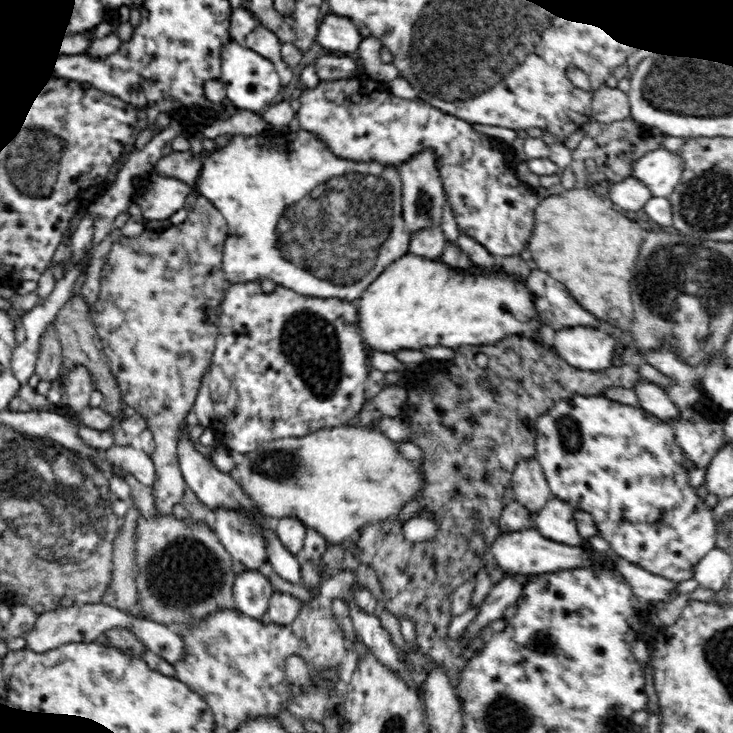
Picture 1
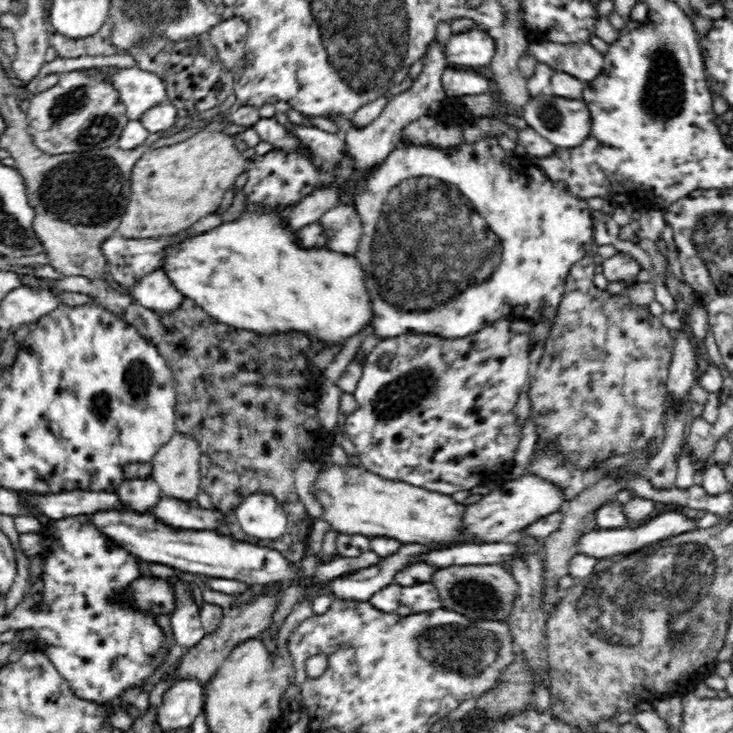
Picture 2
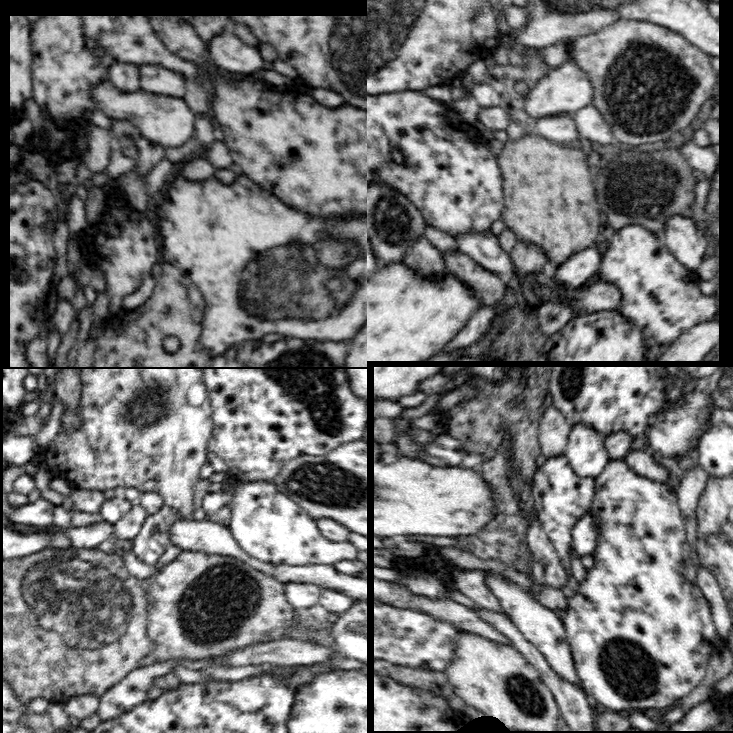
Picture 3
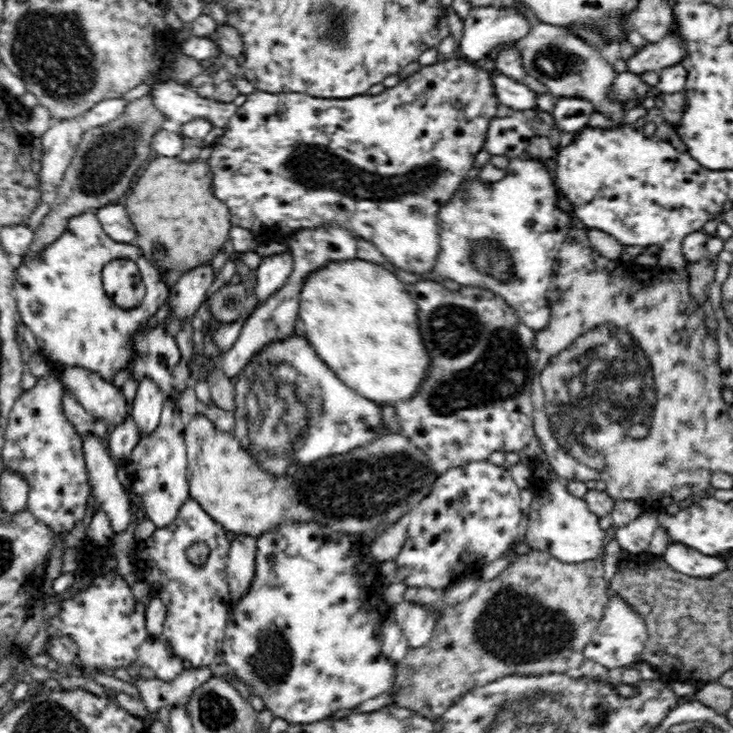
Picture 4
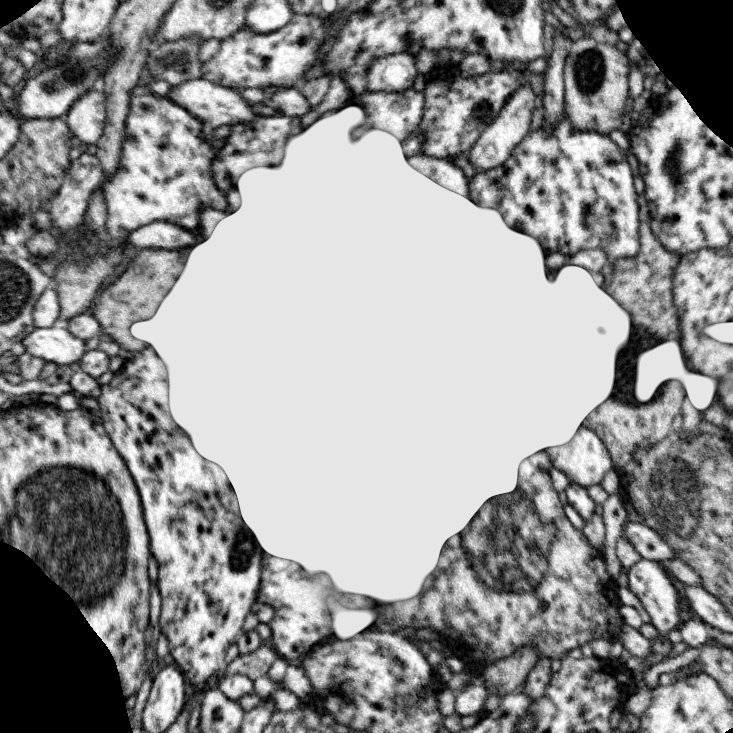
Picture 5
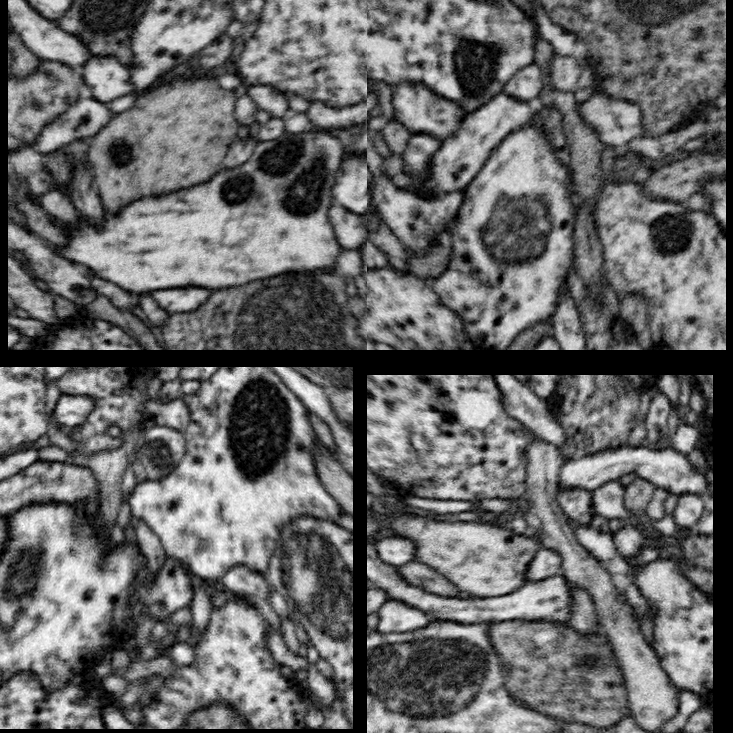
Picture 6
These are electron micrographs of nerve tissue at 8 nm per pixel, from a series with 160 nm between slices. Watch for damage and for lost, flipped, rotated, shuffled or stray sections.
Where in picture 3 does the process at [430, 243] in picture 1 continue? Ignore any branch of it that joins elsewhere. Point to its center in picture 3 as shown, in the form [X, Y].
[423, 256]

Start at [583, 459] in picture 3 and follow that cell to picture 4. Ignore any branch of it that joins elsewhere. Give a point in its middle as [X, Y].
[147, 409]

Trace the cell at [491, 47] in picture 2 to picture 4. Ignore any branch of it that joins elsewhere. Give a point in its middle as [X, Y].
[487, 27]

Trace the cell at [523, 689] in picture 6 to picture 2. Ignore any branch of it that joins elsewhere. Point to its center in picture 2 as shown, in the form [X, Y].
[608, 647]

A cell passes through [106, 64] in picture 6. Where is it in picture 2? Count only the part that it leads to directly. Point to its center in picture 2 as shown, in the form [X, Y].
[157, 118]

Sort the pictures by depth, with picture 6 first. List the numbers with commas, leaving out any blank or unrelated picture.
6, 2, 1, 3, 5, 4

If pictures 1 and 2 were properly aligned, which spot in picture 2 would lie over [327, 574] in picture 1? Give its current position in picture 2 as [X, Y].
[339, 571]

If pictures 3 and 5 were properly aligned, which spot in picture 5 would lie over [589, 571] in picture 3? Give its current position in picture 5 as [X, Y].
[448, 60]

